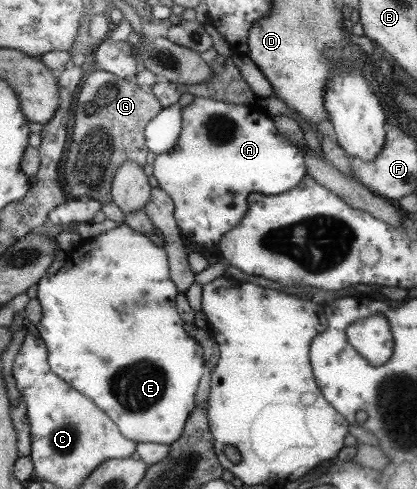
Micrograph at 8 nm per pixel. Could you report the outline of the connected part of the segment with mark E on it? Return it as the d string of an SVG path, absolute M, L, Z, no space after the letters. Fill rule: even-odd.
M125 223L108 230L99 236L83 239L79 249L67 252L63 266L54 274L45 276L38 283L37 299L42 307L42 318L37 329L42 339L46 341L49 348L50 368L58 374L60 379L70 384L74 390L93 400L102 410L118 425L121 433L127 439L135 440L136 443L159 443L171 445L182 437L189 415L195 409L195 393L199 379L203 375L203 349L195 343L193 337L183 329L181 317L176 308L176 297L178 291L172 279L169 279L169 263L167 263L167 252L163 247L157 246L147 235L135 231Z

